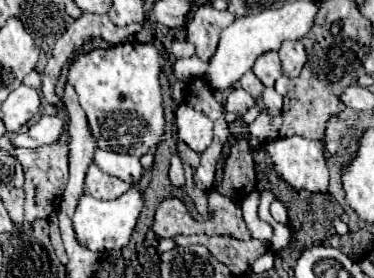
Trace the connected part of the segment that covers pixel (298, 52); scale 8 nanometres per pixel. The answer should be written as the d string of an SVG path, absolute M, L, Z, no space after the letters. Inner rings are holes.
M284 41L278 49L286 77L298 77L308 61L308 53L300 41Z

